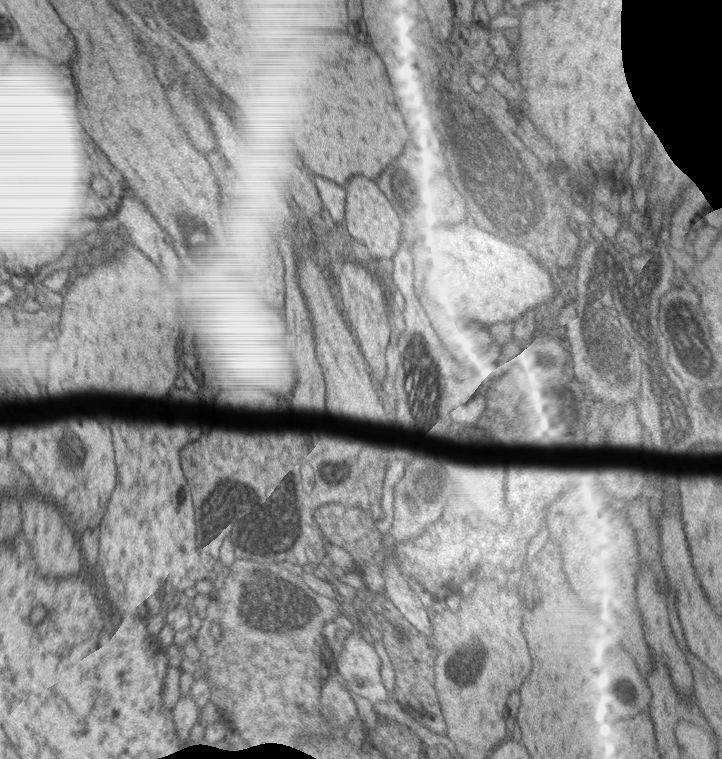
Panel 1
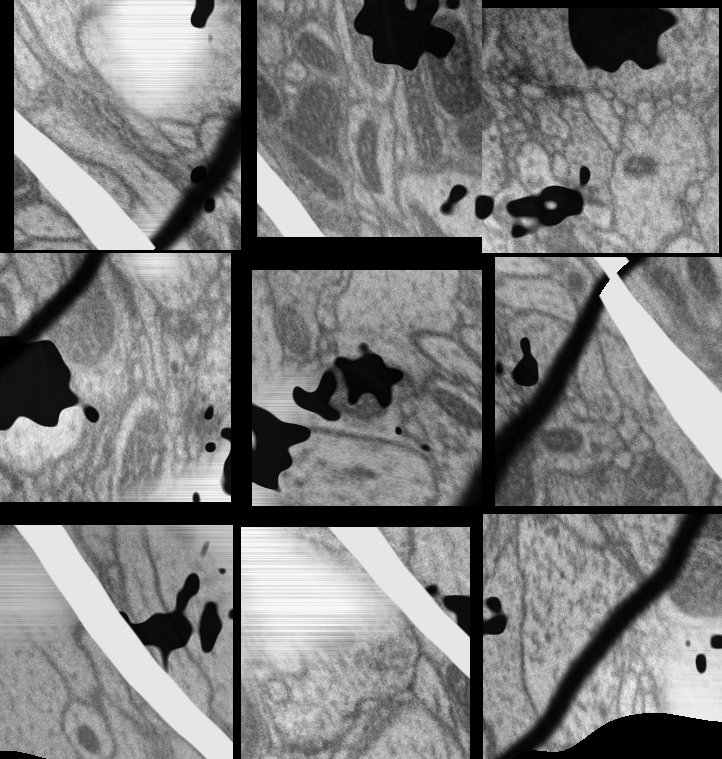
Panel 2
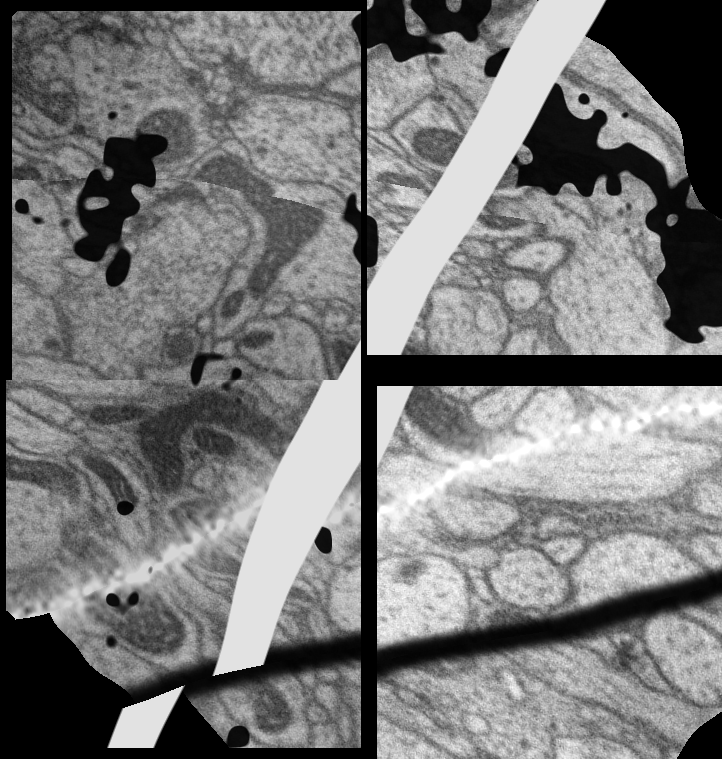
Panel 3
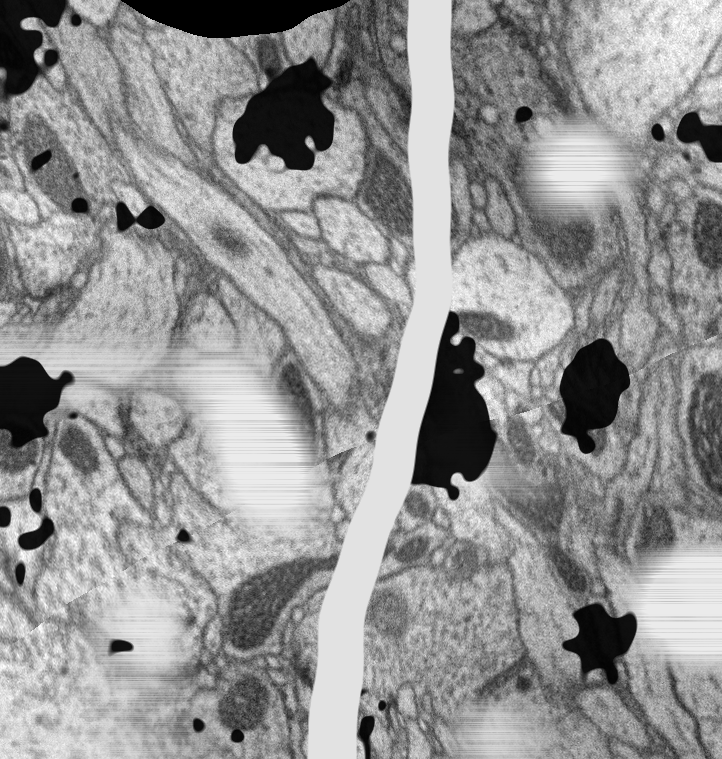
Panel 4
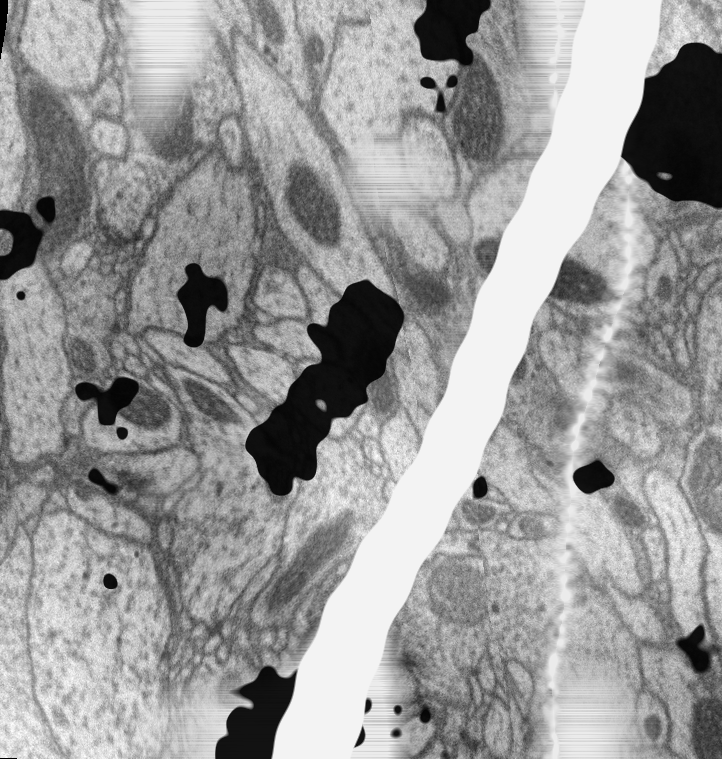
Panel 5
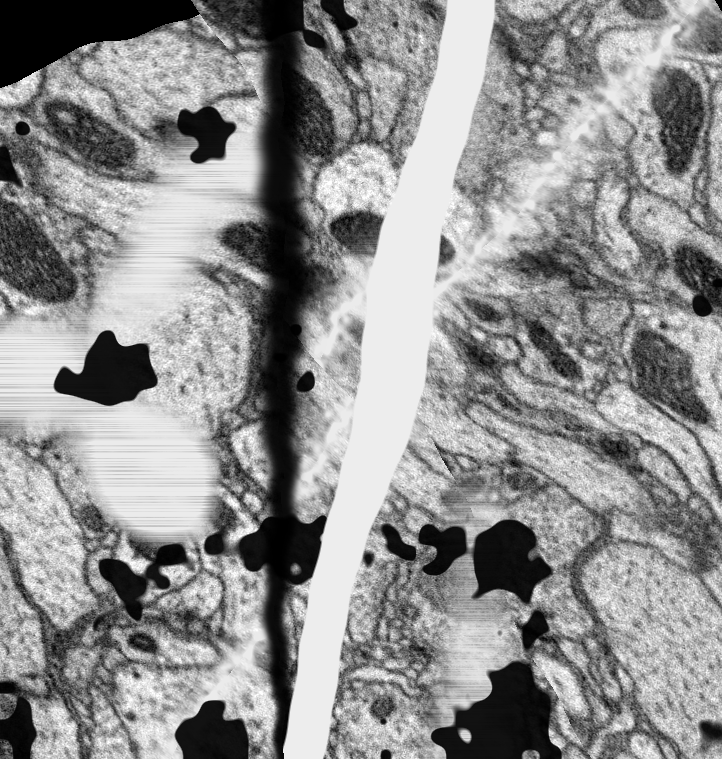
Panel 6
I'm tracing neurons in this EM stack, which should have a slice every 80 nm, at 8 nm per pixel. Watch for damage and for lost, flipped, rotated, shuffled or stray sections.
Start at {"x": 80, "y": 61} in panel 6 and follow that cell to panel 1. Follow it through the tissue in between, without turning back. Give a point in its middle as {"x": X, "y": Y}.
{"x": 234, "y": 25}

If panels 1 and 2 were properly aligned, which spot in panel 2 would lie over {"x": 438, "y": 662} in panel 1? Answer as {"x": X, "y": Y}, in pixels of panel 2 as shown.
{"x": 614, "y": 155}

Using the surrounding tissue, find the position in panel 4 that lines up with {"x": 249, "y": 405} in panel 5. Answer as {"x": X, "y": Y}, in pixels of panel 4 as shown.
{"x": 116, "y": 453}

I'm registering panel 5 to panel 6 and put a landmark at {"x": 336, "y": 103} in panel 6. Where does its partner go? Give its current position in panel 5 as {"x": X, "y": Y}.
{"x": 514, "y": 103}

